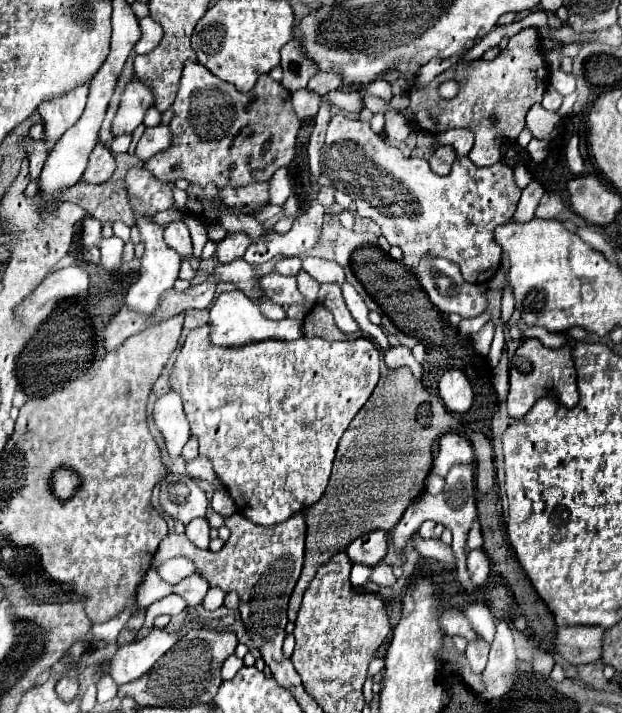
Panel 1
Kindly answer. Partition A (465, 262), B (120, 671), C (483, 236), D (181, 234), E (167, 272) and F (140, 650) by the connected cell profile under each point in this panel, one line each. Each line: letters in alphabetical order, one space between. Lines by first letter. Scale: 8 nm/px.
A C
B F
D
E

